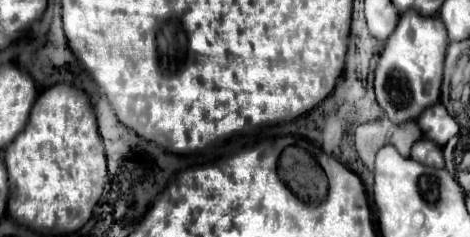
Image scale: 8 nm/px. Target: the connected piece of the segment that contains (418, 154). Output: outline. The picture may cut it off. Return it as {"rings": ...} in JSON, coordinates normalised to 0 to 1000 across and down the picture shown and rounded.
{"rings":[[[900,582],[891,591],[887,608],[879,608],[879,633],[874,633],[874,667],[896,684],[896,692],[909,692],[909,700],[926,700],[926,709],[943,709],[947,684],[943,684],[943,650],[938,650],[938,624],[930,608],[921,608],[917,591]]]}

